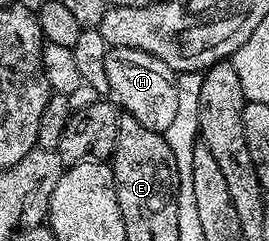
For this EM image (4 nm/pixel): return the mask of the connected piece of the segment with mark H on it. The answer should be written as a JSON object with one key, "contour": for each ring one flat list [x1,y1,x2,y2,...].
{"contour":[[112,47,105,57,105,74,109,76,111,95,126,114,137,117,137,121,141,121,145,129,153,129,160,133,167,132,169,124,173,122,173,116,177,114,177,85,175,84,177,72,172,67,165,65,165,61,161,61,156,55,150,55,141,49]]}

